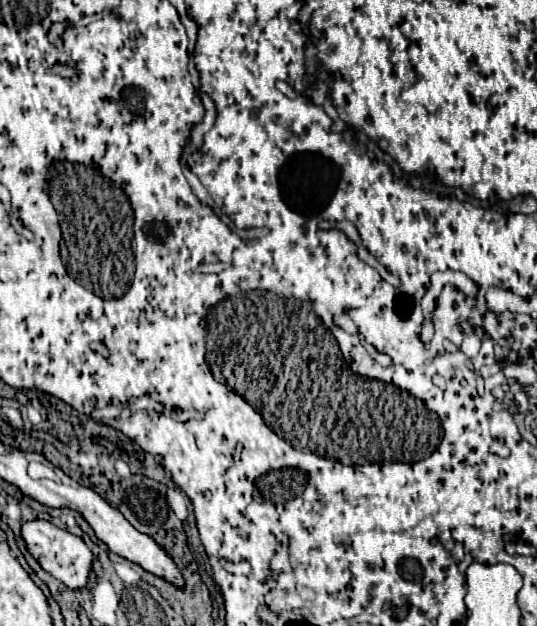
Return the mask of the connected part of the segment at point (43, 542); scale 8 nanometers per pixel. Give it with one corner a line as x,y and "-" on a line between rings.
32,520
22,524
22,538
30,554
40,562
40,566
46,572
50,572
54,578
58,578
72,590
86,588
90,572
92,572
92,550
84,544
80,536
70,534
68,530
62,530
48,520

